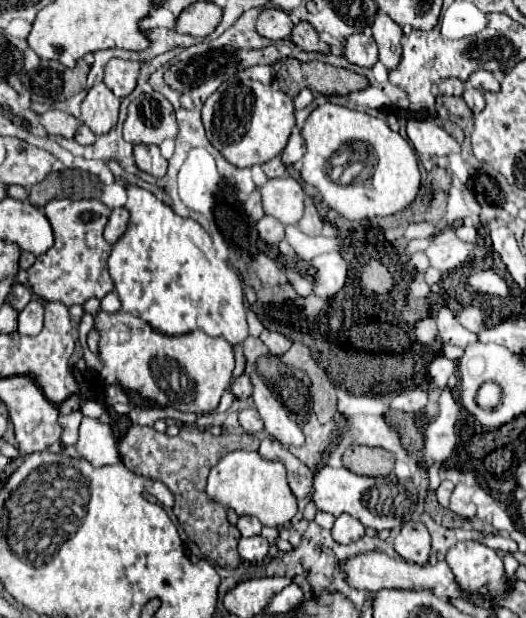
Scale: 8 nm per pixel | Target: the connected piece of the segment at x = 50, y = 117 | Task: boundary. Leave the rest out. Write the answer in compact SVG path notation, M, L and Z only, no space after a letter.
M57 109L43 113L41 123L43 123L43 127L45 127L45 131L49 135L63 135L67 139L73 139L75 131L79 129L79 123L77 123L77 119L73 115L57 111Z

